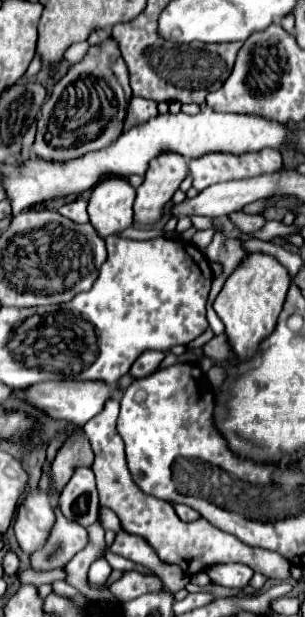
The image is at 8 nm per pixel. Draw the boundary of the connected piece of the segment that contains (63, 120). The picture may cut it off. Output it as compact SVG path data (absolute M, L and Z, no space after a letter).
M109 37L99 45L91 45L87 55L79 63L73 63L55 83L39 117L37 137L31 147L35 157L43 157L45 161L71 161L75 157L83 157L83 153L111 145L111 141L121 135L129 103L115 73L111 71L117 57L121 57L119 45L113 37Z

